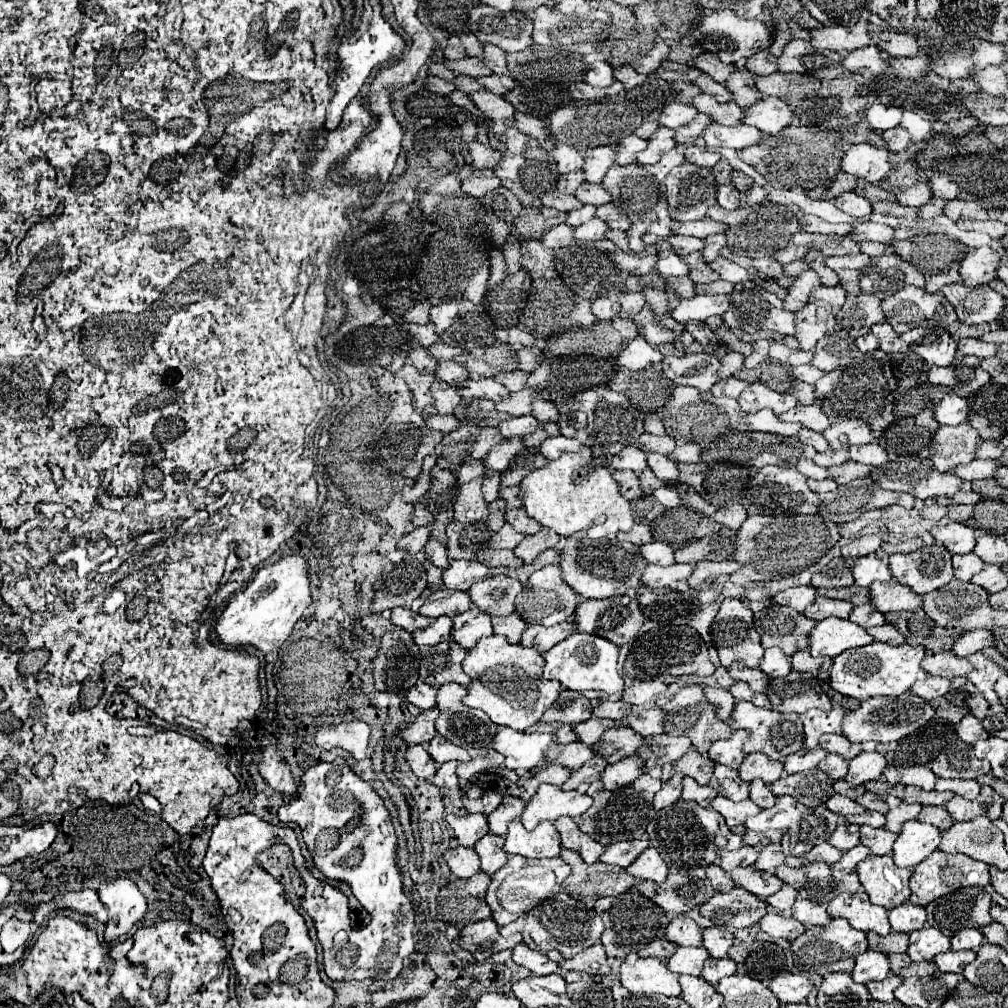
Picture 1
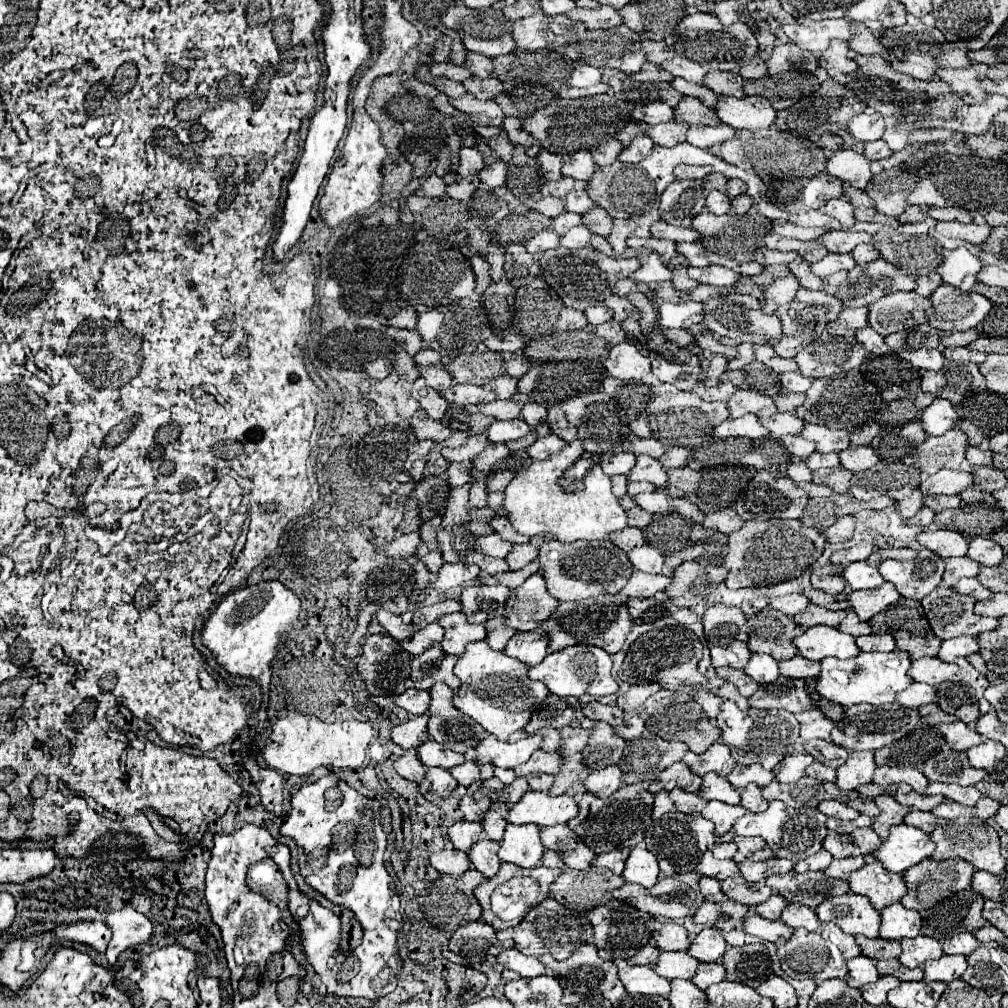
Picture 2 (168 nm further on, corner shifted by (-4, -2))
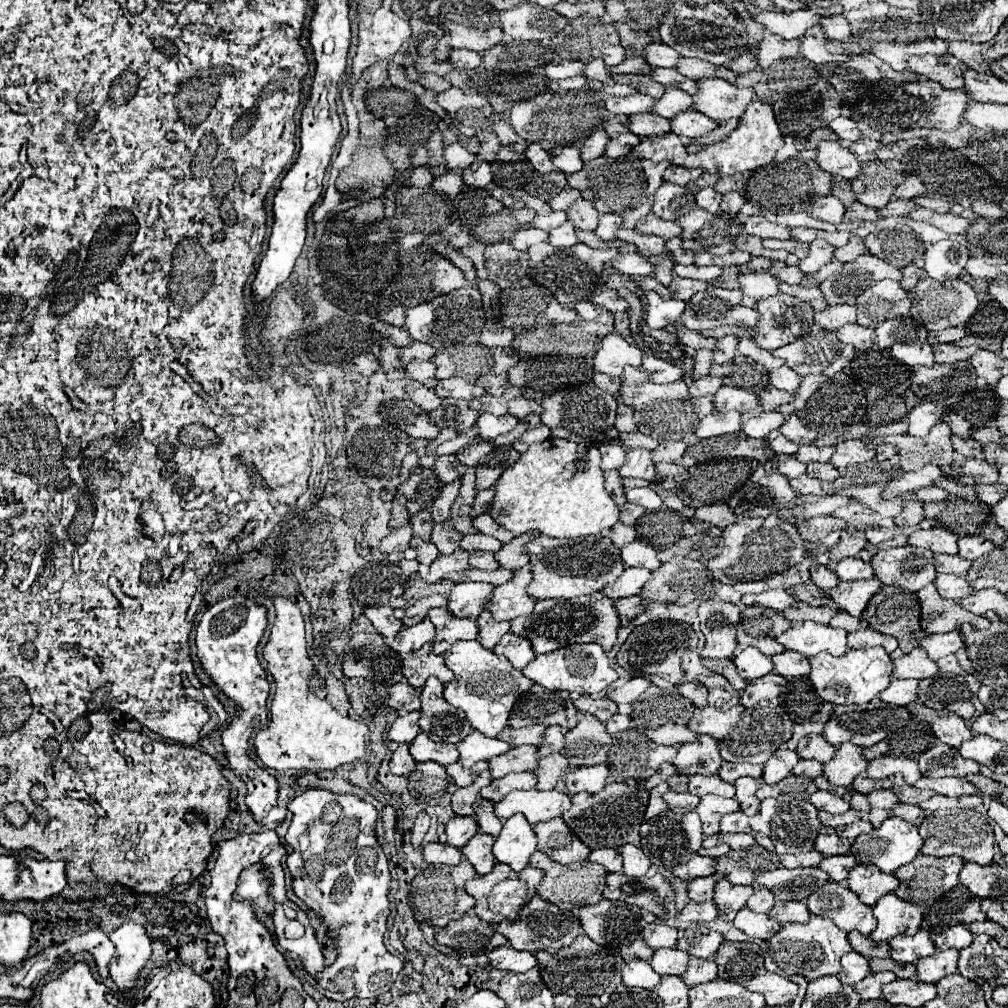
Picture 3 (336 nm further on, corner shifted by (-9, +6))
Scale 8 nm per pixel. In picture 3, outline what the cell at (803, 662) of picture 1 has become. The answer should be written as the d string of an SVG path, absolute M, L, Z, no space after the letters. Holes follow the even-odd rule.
M785 650L777 656L771 658L773 664L775 664L775 672L785 676L785 678L791 678L791 676L807 676L811 672L811 662L805 654L799 654L799 652L793 652L793 650Z

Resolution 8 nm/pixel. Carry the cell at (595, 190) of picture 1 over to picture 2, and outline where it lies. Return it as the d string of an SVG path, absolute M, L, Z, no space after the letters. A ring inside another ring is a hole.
M582 188L582 190L572 190L572 192L568 192L568 194L562 198L562 202L564 202L564 208L566 208L568 212L576 212L576 214L584 214L584 212L588 212L590 208L596 206L596 204L588 198L588 194L586 194L584 188Z

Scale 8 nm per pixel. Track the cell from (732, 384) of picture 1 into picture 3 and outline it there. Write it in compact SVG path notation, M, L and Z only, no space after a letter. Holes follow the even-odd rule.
M705 376L701 380L695 380L693 386L689 388L689 392L691 392L691 396L713 396L721 386L723 386L721 378Z

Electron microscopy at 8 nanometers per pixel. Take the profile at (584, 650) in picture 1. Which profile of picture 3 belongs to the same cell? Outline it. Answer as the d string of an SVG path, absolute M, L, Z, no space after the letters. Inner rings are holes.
M571 644L549 654L541 654L523 668L523 674L547 690L567 690L579 694L603 692L617 680L617 672L609 666L609 658L599 644Z

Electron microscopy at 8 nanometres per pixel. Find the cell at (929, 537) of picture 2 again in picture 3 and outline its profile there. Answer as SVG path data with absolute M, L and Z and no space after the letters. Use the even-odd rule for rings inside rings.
M931 526L931 528L919 528L909 536L909 544L931 548L935 554L957 554L959 552L959 536L943 526Z

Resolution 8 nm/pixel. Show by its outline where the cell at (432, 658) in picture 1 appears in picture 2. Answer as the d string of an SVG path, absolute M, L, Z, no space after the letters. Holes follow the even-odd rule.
M432 646L432 650L426 650L422 656L412 656L412 676L408 686L430 690L434 682L444 682L452 690L458 690L460 680L456 680L452 672L456 660L458 656L444 654L440 646Z

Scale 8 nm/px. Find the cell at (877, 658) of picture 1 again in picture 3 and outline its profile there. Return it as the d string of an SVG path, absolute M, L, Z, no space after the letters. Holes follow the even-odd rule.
M881 646L867 650L849 650L845 656L835 658L829 652L821 652L811 658L811 682L817 694L833 704L865 704L883 692L893 678L893 658Z

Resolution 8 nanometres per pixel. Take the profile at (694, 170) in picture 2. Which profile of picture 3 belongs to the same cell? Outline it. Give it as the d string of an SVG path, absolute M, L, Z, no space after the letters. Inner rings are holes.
M669 166L663 174L663 180L667 182L675 182L675 184L689 184L691 180L697 180L703 172L699 168L695 170L689 170L689 168L683 168L683 166Z

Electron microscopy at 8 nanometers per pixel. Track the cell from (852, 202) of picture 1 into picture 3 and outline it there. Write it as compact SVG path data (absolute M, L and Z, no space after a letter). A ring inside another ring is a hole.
M823 196L823 198L815 198L813 200L813 206L811 206L811 214L815 218L821 218L821 220L827 220L827 222L833 222L833 224L839 224L845 216L845 206L841 204L839 198L835 196Z

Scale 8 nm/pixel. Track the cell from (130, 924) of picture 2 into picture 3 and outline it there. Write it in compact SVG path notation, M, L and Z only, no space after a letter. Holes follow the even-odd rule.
M125 918L123 924L109 934L115 944L113 964L109 966L109 976L119 990L129 990L135 986L139 970L151 958L151 938L145 926Z

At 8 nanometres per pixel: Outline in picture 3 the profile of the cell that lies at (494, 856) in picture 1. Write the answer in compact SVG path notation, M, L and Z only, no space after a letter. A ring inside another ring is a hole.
M479 832L467 842L467 846L461 848L463 856L475 866L477 874L489 874L493 870L495 866L493 844L495 844L495 836Z

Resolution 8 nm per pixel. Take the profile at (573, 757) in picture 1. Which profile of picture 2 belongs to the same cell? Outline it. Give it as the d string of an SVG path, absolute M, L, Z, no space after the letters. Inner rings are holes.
M532 754L532 758L528 762L512 768L512 772L516 776L528 776L528 774L534 774L534 772L556 774L560 764L562 764L562 758L558 754Z

